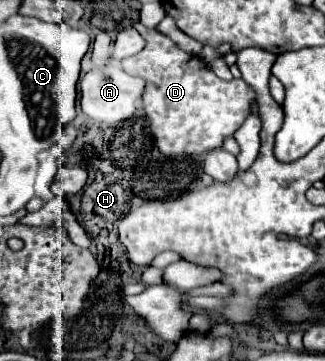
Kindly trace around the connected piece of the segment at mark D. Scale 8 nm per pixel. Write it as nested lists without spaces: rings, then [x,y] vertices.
[[[135,23],[135,29],[147,45],[141,53],[123,59],[121,67],[125,73],[145,81],[143,111],[159,151],[165,157],[177,157],[199,155],[221,147],[223,139],[231,137],[245,121],[251,101],[255,99],[253,91],[241,79],[219,79],[197,55],[185,53],[157,29],[147,29],[141,23]]]

